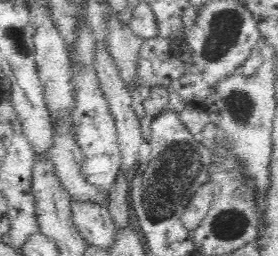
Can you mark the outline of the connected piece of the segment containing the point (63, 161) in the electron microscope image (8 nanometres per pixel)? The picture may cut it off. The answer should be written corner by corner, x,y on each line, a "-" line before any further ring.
66,121
53,122
52,140
50,157
63,188
76,201
94,202
106,207
109,196
102,189
98,189
98,186
90,184
81,173
85,156
80,145
72,137

